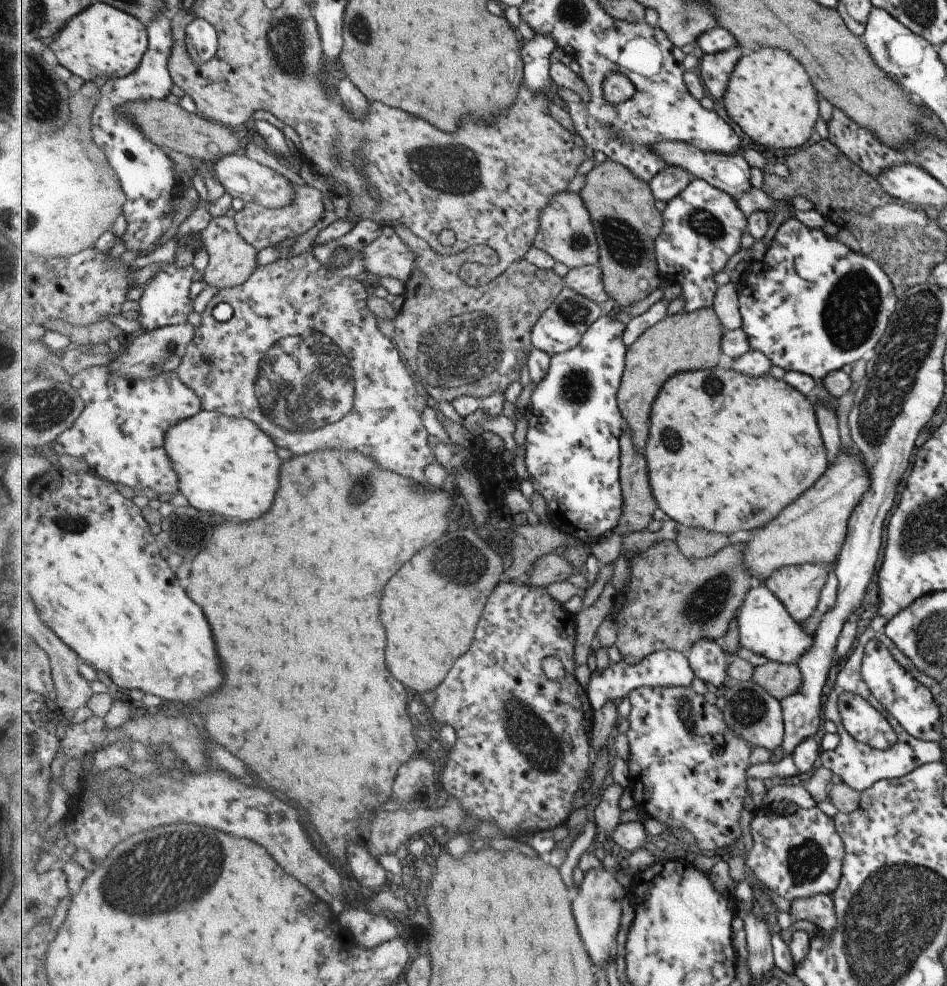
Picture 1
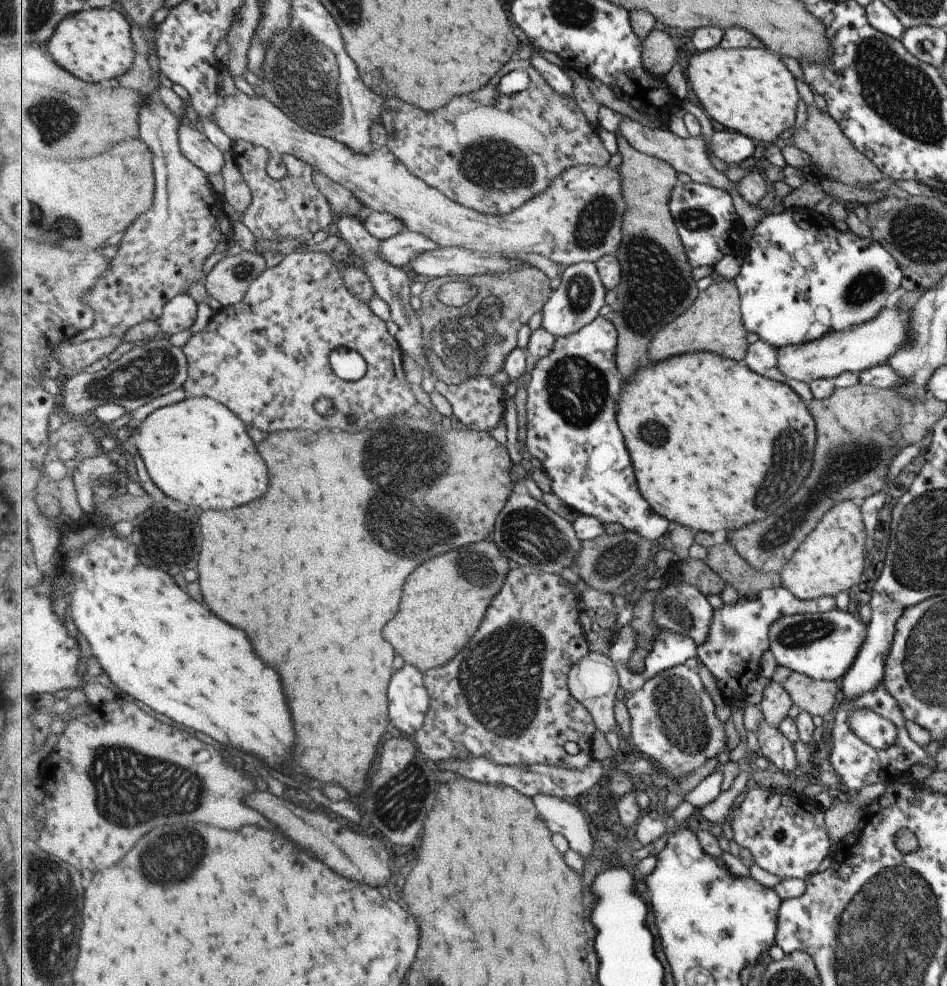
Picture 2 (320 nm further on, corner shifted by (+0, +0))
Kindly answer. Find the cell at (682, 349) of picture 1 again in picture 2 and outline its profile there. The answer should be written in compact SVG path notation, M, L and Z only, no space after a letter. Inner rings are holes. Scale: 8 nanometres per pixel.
M722 279L701 291L699 298L687 312L679 315L655 335L647 355L649 362L659 362L683 353L707 351L743 362L750 350L747 342L749 331L744 323L742 296L736 280Z

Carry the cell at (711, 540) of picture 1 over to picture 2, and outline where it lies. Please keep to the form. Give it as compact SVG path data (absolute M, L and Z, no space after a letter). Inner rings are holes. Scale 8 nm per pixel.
M725 540L708 549L705 562L741 595L751 590L759 591L783 587L778 571L764 571L755 568L738 553L738 549Z

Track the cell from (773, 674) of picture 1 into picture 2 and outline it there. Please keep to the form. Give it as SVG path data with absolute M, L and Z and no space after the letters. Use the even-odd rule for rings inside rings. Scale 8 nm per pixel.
M791 673L780 685L791 697L799 711L824 717L835 704L835 681L816 681L807 675Z

